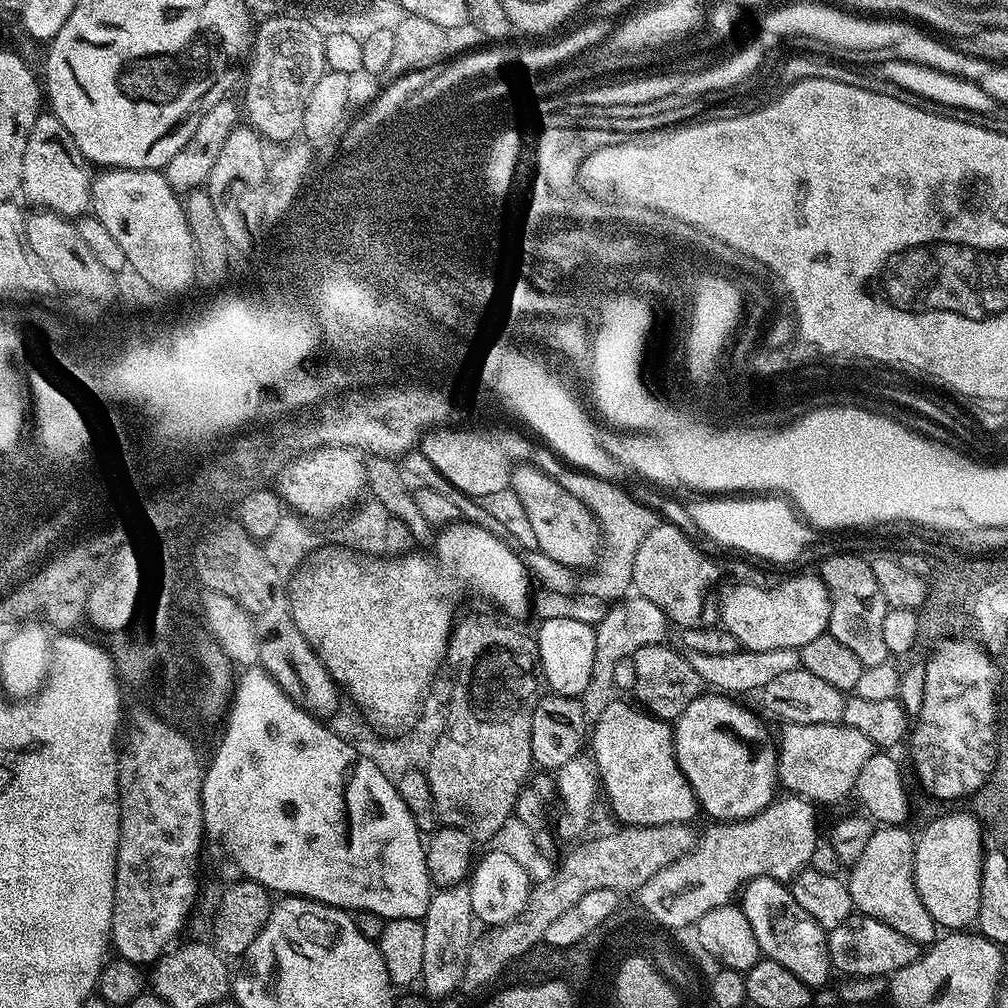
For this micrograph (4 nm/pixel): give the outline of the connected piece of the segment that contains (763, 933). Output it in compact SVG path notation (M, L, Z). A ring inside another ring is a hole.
M754 878L744 885L738 903L750 922L750 930L754 930L754 938L758 938L761 957L778 962L778 966L790 970L794 978L802 978L813 990L819 990L827 982L828 975L833 975L832 959L828 957L828 932L798 906L785 881Z

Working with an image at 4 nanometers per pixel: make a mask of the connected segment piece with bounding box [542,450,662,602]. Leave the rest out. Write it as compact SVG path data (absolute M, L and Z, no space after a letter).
M552 450L546 452L544 461L542 461L544 471L552 469L554 482L558 482L566 490L578 490L580 494L584 492L580 501L584 504L593 503L597 507L605 525L601 532L610 533L608 539L603 541L598 567L587 574L581 575L584 577L581 578L580 576L575 581L575 591L580 594L593 596L595 600L605 602L619 601L616 599L619 596L626 595L628 588L630 592L630 589L633 587L634 554L638 552L638 546L642 544L646 534L650 534L650 530L654 530L661 524L662 517L659 512L642 504L640 500L636 499L623 487L569 466Z

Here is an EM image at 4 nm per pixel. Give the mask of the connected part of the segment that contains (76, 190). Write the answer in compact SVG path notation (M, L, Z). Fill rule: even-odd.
M42 114L30 130L26 158L22 158L22 196L32 206L43 206L60 216L79 218L89 211L92 202L93 173L84 155L74 146L74 138L57 116Z

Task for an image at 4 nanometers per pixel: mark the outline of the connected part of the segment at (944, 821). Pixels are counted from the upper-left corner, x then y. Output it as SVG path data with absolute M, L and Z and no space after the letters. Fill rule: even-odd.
M968 813L953 817L946 814L937 816L937 820L930 821L921 830L920 836L918 832L915 837L914 882L922 898L922 906L930 910L930 918L934 918L936 925L944 930L964 930L976 923L980 905L980 883L982 882L982 862L986 851L986 840L982 835L981 824L975 816Z

